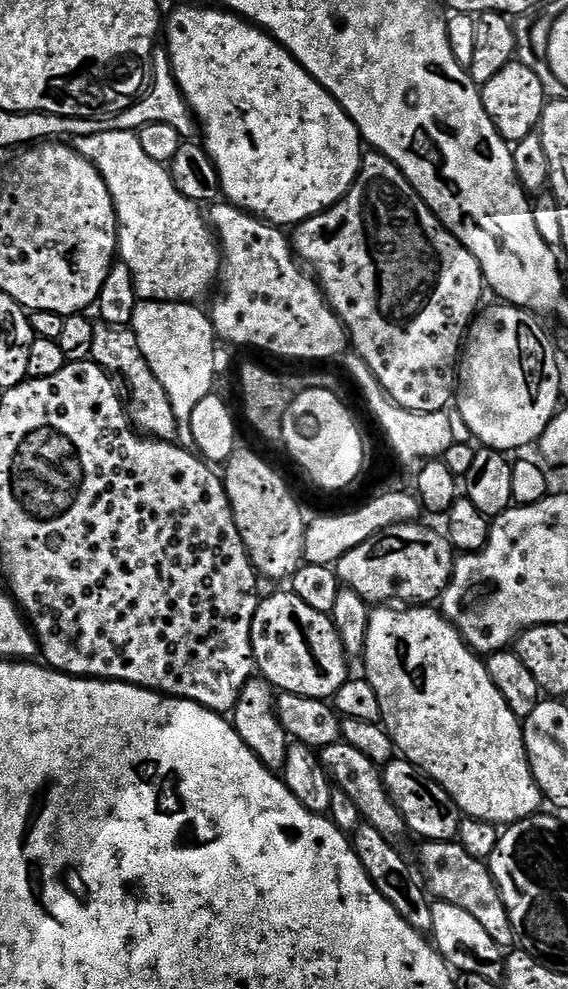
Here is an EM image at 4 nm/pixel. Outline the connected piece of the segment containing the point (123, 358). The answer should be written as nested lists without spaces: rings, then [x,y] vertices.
[[[97,323],[90,358],[95,364],[101,364],[109,376],[122,385],[126,393],[128,418],[137,432],[157,440],[172,442],[177,439],[178,425],[174,418],[174,406],[170,406],[170,398],[166,390],[162,390],[162,382],[154,378],[154,370],[150,370],[150,362],[146,362],[142,346],[138,346],[138,338],[133,334],[131,327]]]

